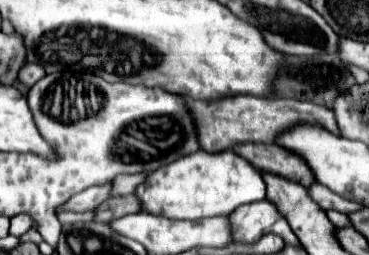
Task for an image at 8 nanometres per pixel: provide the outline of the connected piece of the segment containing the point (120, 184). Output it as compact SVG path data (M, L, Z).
M132 174L132 176L116 176L114 178L114 188L112 188L112 196L126 196L126 194L134 194L134 190L146 182L148 174Z

